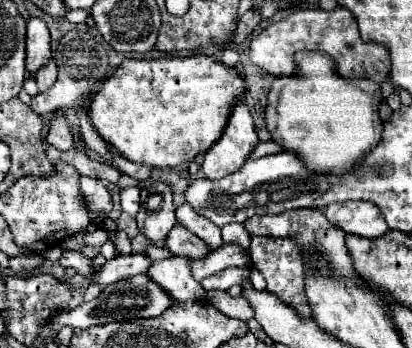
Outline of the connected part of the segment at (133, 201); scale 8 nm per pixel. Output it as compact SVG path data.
M122 188L122 210L136 216L136 212L140 210L140 190L138 188Z

